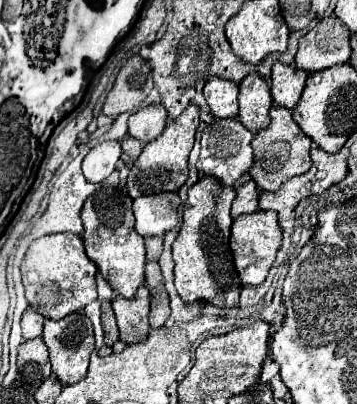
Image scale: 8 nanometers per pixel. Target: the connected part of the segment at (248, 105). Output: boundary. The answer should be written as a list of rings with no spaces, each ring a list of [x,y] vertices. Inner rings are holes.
[[[257,74],[243,78],[243,82],[239,84],[239,122],[251,134],[257,134],[271,124],[271,106],[273,98],[269,92],[269,84]]]

